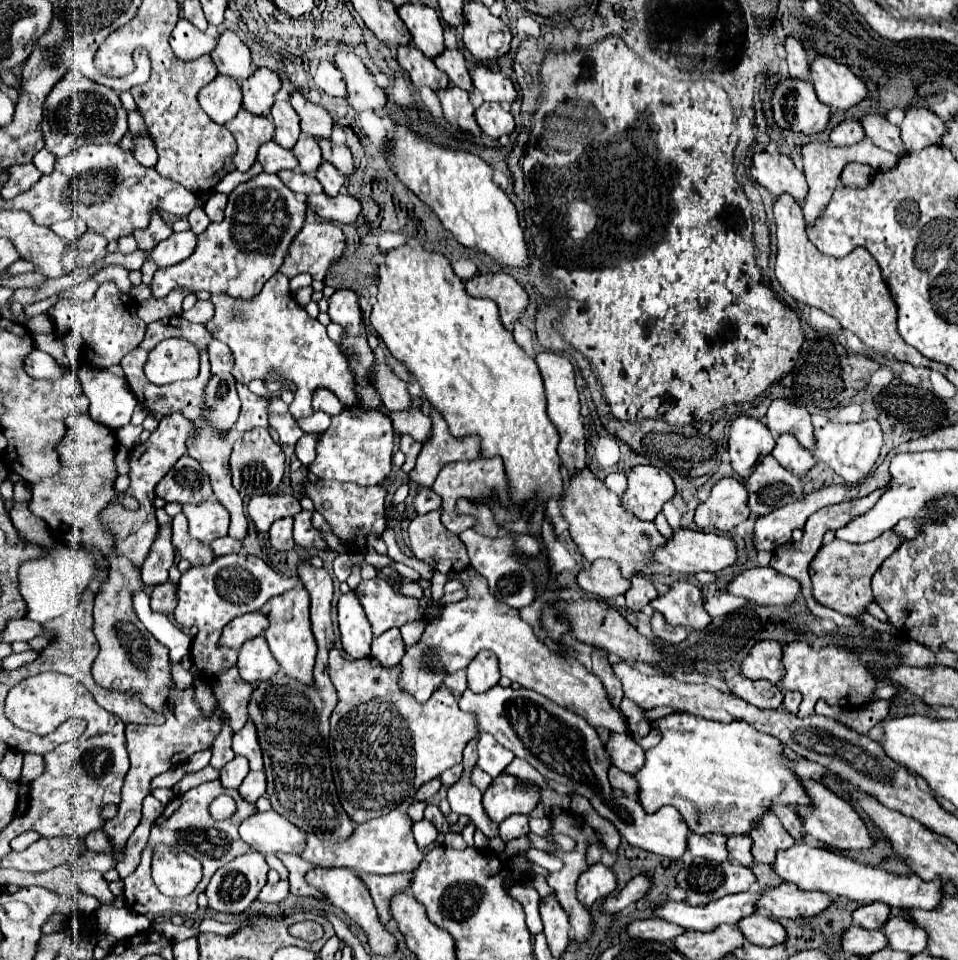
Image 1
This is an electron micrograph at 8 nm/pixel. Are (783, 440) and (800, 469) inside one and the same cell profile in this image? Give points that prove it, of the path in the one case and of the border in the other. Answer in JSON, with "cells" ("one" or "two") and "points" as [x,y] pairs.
{"cells":"one","points":[[791,455]]}

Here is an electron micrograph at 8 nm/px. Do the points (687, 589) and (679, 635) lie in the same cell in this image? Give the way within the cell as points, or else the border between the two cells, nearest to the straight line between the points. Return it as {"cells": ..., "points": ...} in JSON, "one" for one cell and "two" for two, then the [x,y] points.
{"cells":"two","points":[[655,612],[660,612],[666,618],[666,621],[670,625],[682,626],[689,630]]}

